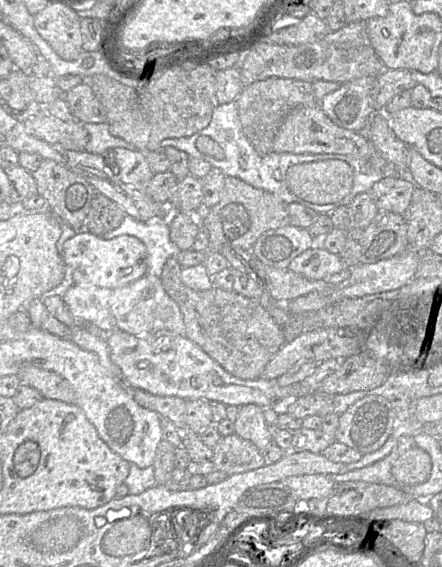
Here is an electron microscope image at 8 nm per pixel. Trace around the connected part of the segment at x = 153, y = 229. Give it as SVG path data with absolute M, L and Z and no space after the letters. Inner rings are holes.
M164 213L147 221L138 221L125 215L121 224L114 230L103 234L104 240L120 235L131 235L138 238L147 250L147 274L160 278L162 269L171 257L181 251L170 239L169 216Z

